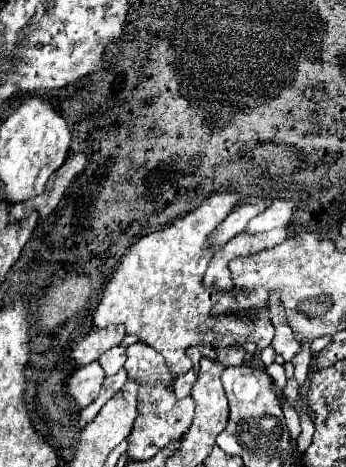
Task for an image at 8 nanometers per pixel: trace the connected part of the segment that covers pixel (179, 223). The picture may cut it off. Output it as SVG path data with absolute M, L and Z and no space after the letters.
M237 190L215 192L201 204L195 204L195 208L183 218L177 218L173 224L135 242L105 286L93 324L97 328L123 324L129 334L137 334L143 342L163 354L175 376L185 374L191 368L187 348L193 344L233 346L235 342L253 342L259 356L275 336L271 308L267 306L245 310L245 314L227 312L213 316L211 308L217 302L219 290L203 286L205 268L215 254L215 248L209 244L209 236L217 224L221 224L239 206L239 202L241 194Z

